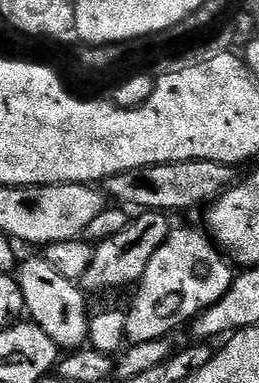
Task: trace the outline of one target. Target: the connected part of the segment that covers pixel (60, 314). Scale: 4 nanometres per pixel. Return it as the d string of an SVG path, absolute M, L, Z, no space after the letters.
M45 258L21 261L16 272L16 279L20 290L26 299L26 312L33 323L48 334L62 350L77 350L90 339L92 319L86 309L87 293L75 281L63 278L61 274L52 270L52 266Z

